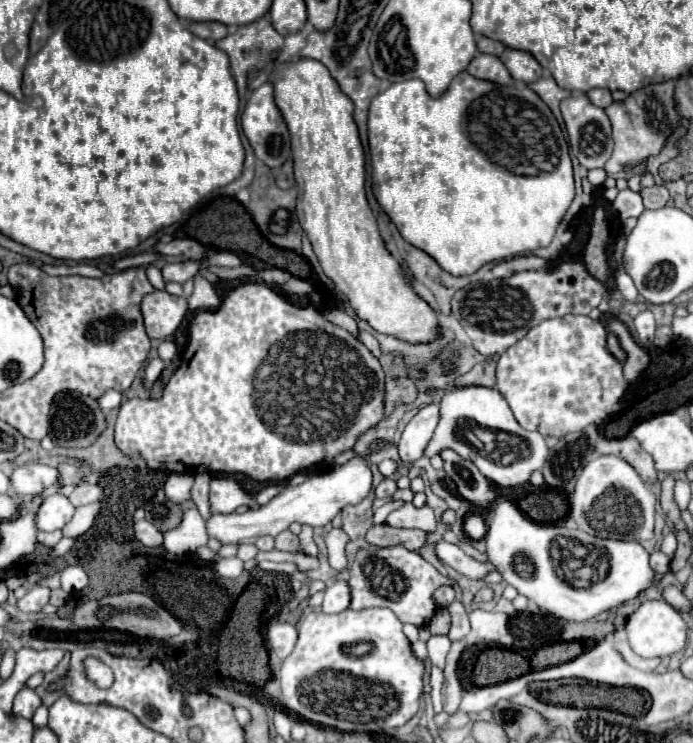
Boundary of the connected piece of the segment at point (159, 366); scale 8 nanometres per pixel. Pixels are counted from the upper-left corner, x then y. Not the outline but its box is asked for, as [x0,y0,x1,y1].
[145,359,163,387]

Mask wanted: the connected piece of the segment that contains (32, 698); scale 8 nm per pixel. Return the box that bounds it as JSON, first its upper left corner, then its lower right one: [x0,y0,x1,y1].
[13,687,41,719]

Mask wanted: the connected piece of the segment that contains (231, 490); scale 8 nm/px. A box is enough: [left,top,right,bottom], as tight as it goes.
[209,477,257,513]

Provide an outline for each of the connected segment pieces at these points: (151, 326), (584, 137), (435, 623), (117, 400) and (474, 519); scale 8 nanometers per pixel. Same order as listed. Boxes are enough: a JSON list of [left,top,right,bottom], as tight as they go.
[[141,291,187,339],[561,95,613,169],[427,609,449,635],[97,391,121,411],[463,513,487,539]]

